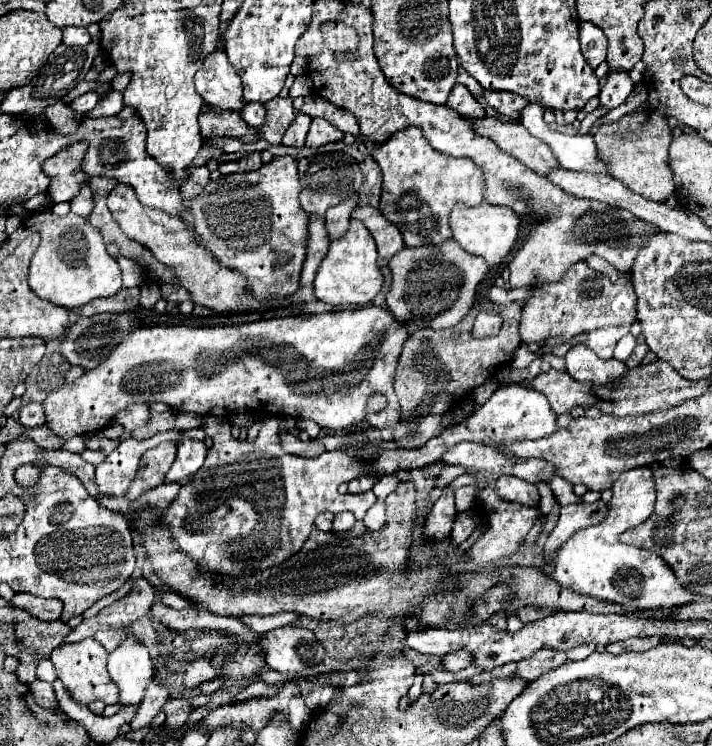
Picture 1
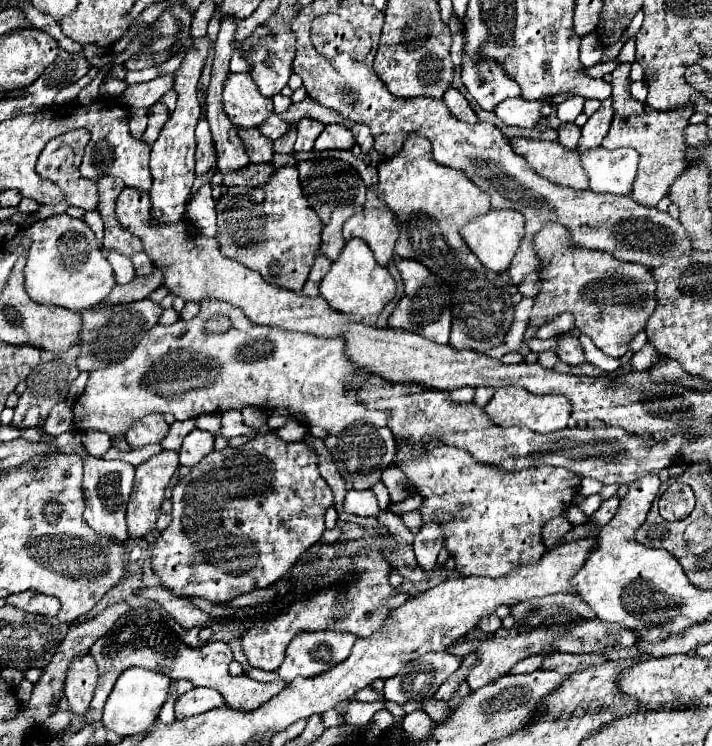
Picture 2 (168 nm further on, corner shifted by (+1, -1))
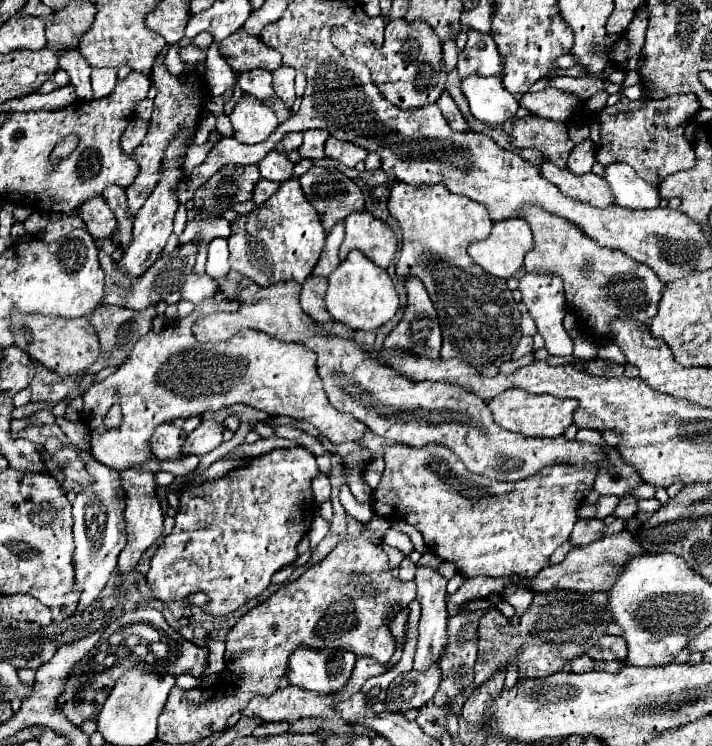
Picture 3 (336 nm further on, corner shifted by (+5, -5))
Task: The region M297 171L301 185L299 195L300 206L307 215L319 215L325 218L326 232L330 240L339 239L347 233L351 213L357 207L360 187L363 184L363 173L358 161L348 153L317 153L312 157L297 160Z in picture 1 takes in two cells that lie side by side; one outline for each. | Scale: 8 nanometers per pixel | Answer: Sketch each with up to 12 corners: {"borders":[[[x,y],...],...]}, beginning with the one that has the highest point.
{"borders":[[[348,153],[297,160],[300,206],[325,218],[358,191]],[[354,194],[325,214],[330,240],[347,233],[359,195]]]}

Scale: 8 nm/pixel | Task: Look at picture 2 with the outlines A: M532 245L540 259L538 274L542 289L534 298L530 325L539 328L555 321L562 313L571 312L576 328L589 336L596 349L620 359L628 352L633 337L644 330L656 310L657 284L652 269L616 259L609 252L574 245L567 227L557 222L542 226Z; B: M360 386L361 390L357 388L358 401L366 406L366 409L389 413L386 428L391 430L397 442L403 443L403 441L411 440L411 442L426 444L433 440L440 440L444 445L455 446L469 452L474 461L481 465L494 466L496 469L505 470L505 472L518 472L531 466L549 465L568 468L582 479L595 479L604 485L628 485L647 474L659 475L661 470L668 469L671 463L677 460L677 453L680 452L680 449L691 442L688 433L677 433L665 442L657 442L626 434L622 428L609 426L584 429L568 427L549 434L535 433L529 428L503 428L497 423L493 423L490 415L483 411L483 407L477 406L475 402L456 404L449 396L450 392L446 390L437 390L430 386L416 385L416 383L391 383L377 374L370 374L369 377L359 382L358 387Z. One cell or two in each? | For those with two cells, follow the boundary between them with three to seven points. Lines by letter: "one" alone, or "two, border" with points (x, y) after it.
A: one
B: one

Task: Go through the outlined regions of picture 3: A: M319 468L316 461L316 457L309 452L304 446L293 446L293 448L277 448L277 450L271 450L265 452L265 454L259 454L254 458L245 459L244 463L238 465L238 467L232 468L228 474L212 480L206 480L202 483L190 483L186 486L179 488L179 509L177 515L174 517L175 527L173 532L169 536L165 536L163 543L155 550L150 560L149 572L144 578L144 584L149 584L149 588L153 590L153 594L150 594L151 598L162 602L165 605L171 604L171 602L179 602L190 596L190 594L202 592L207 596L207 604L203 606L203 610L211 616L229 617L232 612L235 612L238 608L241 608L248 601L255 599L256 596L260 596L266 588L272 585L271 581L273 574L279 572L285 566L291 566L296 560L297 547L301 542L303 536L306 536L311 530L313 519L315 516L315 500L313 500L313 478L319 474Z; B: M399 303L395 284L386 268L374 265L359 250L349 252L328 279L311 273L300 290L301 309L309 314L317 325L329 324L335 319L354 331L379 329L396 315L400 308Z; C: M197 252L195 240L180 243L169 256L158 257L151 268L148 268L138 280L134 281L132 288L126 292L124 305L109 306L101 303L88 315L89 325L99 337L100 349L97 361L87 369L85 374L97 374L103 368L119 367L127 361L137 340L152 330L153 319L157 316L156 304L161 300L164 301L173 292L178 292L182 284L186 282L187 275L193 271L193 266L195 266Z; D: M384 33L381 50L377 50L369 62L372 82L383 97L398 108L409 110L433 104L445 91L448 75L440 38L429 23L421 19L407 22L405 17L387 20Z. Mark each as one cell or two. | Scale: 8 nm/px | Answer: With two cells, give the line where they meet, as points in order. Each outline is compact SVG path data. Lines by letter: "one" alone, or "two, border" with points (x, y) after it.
A: one
B: two, border (328, 279), (323, 303), (327, 313), (332, 318)
C: two, border (155, 304), (153, 303), (143, 309), (123, 306)
D: one

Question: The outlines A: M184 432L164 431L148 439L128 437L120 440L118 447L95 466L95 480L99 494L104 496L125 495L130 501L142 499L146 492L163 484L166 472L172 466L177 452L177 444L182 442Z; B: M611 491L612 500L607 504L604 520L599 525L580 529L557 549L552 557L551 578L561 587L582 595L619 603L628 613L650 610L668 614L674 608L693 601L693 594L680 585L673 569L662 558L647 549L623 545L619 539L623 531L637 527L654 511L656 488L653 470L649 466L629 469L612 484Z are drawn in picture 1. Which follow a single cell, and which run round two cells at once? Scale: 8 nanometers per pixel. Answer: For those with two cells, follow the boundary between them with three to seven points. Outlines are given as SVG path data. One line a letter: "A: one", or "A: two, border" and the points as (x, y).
A: two, border (177, 443), (170, 439), (148, 448), (139, 458), (135, 475), (130, 481), (125, 494)
B: one

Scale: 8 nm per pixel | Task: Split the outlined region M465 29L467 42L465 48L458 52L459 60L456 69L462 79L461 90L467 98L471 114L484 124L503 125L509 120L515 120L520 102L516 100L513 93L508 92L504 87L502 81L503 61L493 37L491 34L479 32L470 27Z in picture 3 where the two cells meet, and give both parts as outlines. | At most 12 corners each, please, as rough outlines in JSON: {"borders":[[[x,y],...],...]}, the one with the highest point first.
{"borders":[[[465,28],[458,52],[460,79],[503,76],[503,61],[491,34]],[[470,75],[461,90],[482,123],[516,119],[520,102],[502,78]]]}

